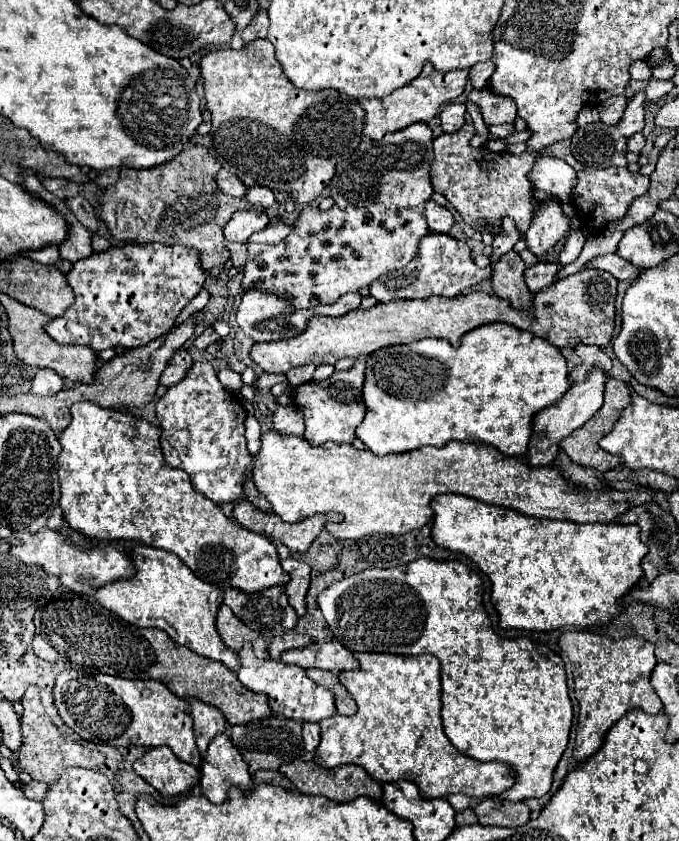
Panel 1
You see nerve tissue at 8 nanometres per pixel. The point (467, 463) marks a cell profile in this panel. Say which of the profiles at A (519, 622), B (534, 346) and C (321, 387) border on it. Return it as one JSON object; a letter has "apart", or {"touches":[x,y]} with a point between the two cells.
{"A":{"touches":[511,508]},"B":{"touches":[445,444]},"C":{"touches":[325,442]}}

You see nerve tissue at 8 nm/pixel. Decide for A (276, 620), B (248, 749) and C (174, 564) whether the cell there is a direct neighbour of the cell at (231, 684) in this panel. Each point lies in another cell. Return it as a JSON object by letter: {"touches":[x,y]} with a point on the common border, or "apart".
{"A":"apart","B":{"touches":[251,722]},"C":{"touches":[164,632]}}

